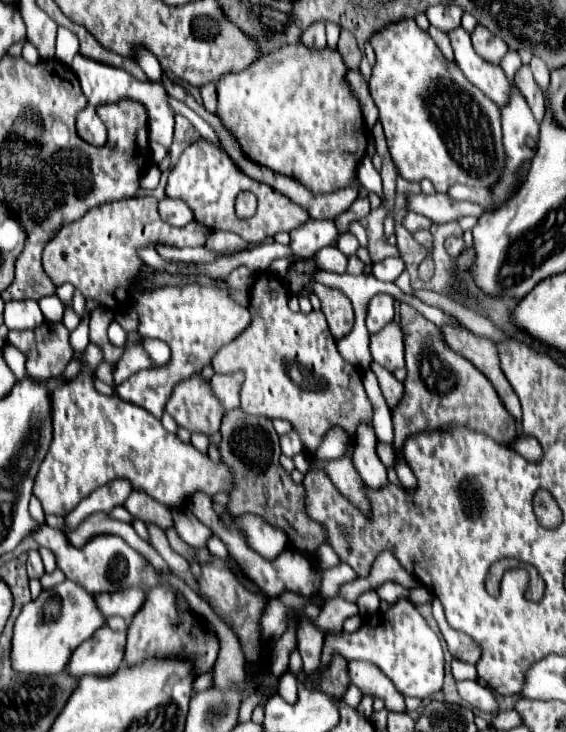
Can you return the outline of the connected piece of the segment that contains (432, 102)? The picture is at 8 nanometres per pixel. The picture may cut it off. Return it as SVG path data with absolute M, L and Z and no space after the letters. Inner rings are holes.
M404 18L392 22L380 28L370 42L376 52L376 64L368 84L380 110L380 122L384 126L388 150L396 164L398 176L410 182L428 178L436 186L436 192L448 192L448 188L454 184L466 184L472 188L492 186L500 178L504 166L500 108L492 104L492 100L488 100L488 96L484 96L476 86L472 86L454 62L448 62L442 56L430 34L420 30L414 20ZM446 100L452 100L450 104L454 104L454 108L444 108Z

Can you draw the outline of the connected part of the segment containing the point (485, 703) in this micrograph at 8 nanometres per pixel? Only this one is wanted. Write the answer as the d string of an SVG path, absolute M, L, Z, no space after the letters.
M474 680L456 682L456 688L458 688L458 694L470 706L476 706L478 710L484 710L484 712L496 712L498 710L498 704L496 704L494 694L492 694L490 688L484 688L478 682L474 682Z

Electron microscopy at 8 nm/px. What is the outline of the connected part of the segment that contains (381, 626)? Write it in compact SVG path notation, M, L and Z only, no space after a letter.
M400 600L398 604L390 606L386 612L378 612L370 616L360 630L348 634L325 634L321 664L319 670L311 675L301 672L298 681L317 680L320 672L328 666L334 653L339 653L348 661L366 660L377 665L392 682L396 690L404 696L414 696L420 700L430 698L432 694L440 692L444 682L444 654L438 636L426 624L422 614L416 610L414 604Z

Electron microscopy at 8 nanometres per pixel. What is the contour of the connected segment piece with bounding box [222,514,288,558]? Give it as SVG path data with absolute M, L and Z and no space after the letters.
M224 514L222 520L238 520L236 524L242 526L242 530L246 530L248 534L248 544L264 558L274 558L278 556L278 552L282 552L288 544L286 544L286 536L282 530L266 524L260 516L254 514L244 514L240 518L234 518L230 514Z

